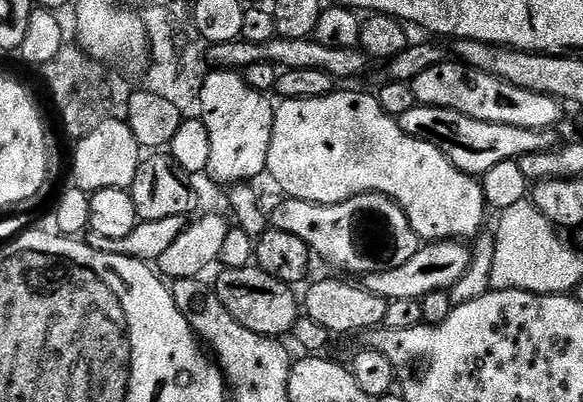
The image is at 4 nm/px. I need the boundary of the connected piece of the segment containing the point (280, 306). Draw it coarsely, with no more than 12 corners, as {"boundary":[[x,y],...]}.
{"boundary":[[260,268],[221,270],[216,292],[236,323],[282,339],[300,297]]}

